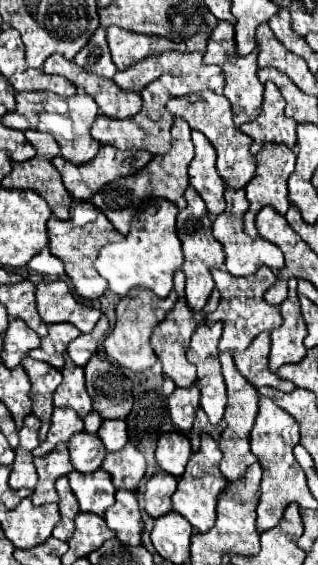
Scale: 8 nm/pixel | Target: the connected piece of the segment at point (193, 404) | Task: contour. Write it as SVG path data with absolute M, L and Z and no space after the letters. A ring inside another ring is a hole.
M196 385L188 389L176 387L176 391L168 397L170 417L180 433L188 433L192 429L192 421L196 417L198 407L200 407L200 391Z

